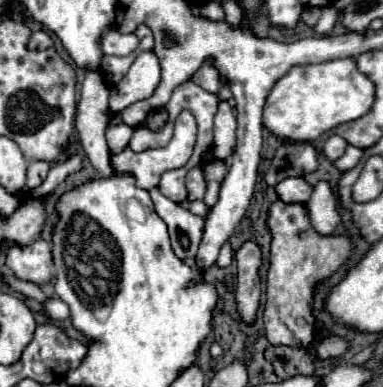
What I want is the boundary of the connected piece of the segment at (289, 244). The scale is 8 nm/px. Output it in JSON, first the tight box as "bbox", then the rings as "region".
{"bbox":[265,198,353,360],"region":[[[277,198],[269,210],[271,230],[271,266],[267,272],[267,300],[265,300],[265,330],[267,340],[273,346],[293,346],[313,352],[319,360],[339,358],[349,350],[347,338],[337,338],[323,326],[319,326],[313,312],[313,296],[317,282],[323,282],[335,274],[353,254],[353,242],[349,234],[321,236],[309,222],[309,210],[305,204],[287,204]]]}

